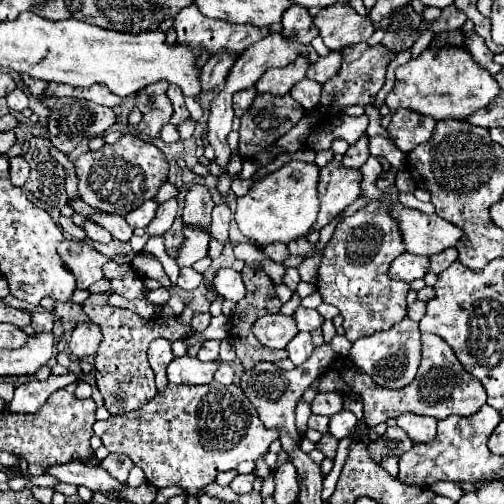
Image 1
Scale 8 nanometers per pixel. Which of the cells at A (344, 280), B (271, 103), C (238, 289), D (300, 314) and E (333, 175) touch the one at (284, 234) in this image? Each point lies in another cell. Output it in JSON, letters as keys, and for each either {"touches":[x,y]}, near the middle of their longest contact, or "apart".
{"A":"apart","B":"apart","C":"apart","D":"apart","E":{"touches":[318,198]}}

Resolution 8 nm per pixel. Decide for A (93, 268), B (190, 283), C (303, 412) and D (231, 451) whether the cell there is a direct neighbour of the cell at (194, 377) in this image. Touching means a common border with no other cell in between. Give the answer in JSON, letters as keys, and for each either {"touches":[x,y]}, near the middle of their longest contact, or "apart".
{"A":"apart","B":"apart","C":"apart","D":{"touches":[191,384]}}

